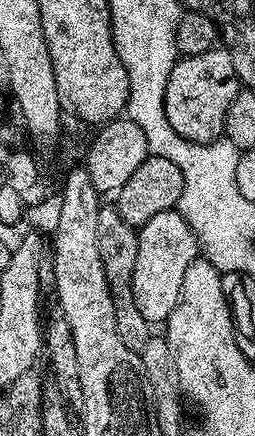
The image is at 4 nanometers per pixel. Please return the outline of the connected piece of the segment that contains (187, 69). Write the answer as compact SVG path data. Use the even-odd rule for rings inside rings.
M215 49L179 58L168 77L164 97L166 116L172 129L193 143L210 143L213 139L223 138L228 105L232 105L239 90L238 74L226 50Z

